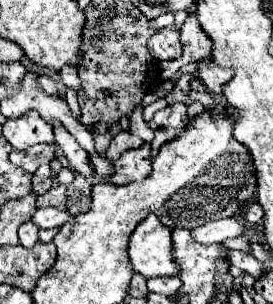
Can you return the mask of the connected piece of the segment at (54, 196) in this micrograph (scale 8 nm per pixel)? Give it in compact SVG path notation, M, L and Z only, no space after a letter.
M57 186L47 190L43 196L37 198L37 208L45 208L45 206L53 206L59 210L65 210L65 186Z

